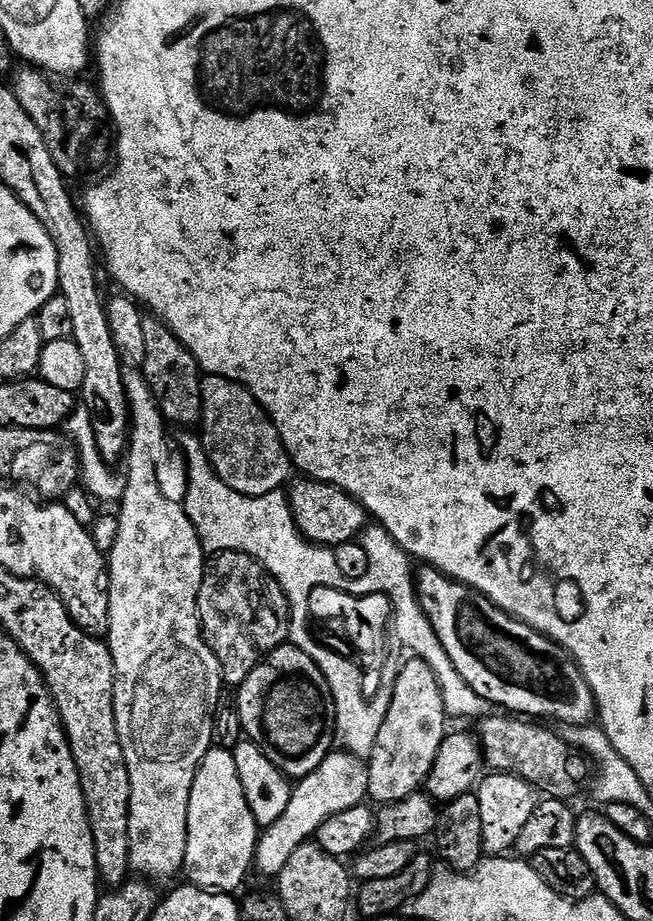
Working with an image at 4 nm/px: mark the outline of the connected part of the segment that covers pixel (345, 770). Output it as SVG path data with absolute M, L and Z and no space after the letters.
M343 750L329 752L318 770L293 787L290 806L286 806L282 818L261 831L256 842L255 871L260 871L264 876L279 877L282 866L286 866L286 858L290 858L298 846L309 843L326 818L365 803L367 796L368 770L365 761Z

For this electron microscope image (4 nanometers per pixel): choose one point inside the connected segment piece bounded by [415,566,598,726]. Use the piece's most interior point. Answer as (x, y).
(505, 661)

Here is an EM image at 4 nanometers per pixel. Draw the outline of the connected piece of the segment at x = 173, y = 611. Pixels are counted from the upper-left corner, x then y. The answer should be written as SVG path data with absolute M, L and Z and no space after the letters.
M132 366L124 373L125 394L128 399L130 413L130 427L128 429L128 447L126 461L128 472L124 482L124 495L118 501L118 538L114 542L111 552L107 553L108 562L108 593L110 594L110 618L108 619L108 635L106 643L112 651L112 665L116 671L114 682L114 714L118 734L122 742L122 750L126 758L126 766L130 770L130 869L137 877L147 878L153 882L168 880L171 876L180 876L184 859L186 858L186 838L188 837L188 811L190 810L190 790L194 786L196 767L202 758L213 747L212 727L216 724L216 707L220 704L220 663L204 640L204 633L200 631L200 611L198 610L198 594L204 581L206 571L206 553L200 544L199 534L192 525L184 508L188 490L188 466L185 457L178 451L177 445L172 445L168 437L170 431L164 415L158 411L158 402L146 382L143 371Z

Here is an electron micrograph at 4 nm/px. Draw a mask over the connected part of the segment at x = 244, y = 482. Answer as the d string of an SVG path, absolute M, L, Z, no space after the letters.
M205 375L200 381L200 397L202 414L198 432L202 437L204 452L218 478L238 494L246 496L262 496L270 491L283 489L289 483L288 475L293 475L294 472L292 459L288 457L282 438L273 426L271 418L264 413L263 406L241 384L235 384L233 380L221 376Z

